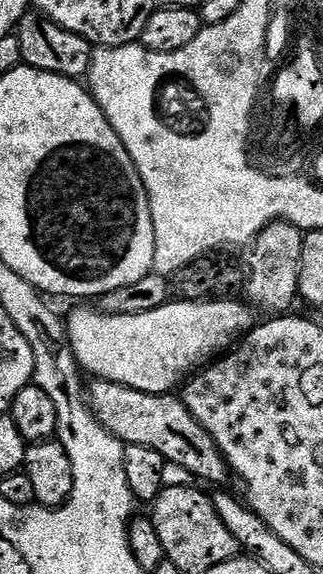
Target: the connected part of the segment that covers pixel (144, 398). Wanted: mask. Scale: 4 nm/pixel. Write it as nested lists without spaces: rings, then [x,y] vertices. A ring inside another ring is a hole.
[[[96,380],[87,387],[86,398],[98,421],[119,442],[154,448],[154,452],[162,452],[165,463],[186,468],[186,472],[190,472],[193,479],[199,481],[201,478],[204,482],[220,482],[224,477],[229,477],[228,461],[224,458],[224,453],[220,451],[218,444],[214,444],[210,432],[206,432],[206,428],[202,428],[202,424],[194,420],[183,397],[172,392],[147,394],[117,382]]]

